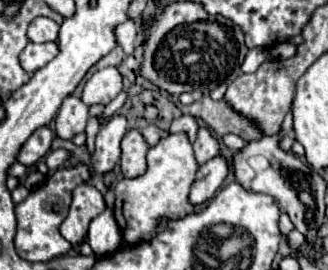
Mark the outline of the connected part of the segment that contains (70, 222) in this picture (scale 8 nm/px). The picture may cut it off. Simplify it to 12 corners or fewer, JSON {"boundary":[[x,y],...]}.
{"boundary":[[90,183],[76,187],[62,237],[80,245],[90,221],[106,209]]}

